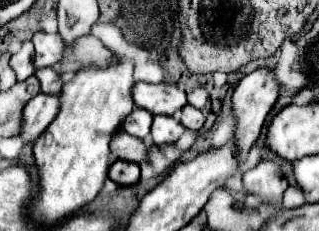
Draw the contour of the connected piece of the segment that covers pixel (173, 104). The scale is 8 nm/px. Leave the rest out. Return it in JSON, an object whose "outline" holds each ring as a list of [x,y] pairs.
{"outline":[[[136,83],[134,85],[134,103],[152,115],[174,115],[174,111],[186,105],[186,93],[176,85],[168,83]]]}

